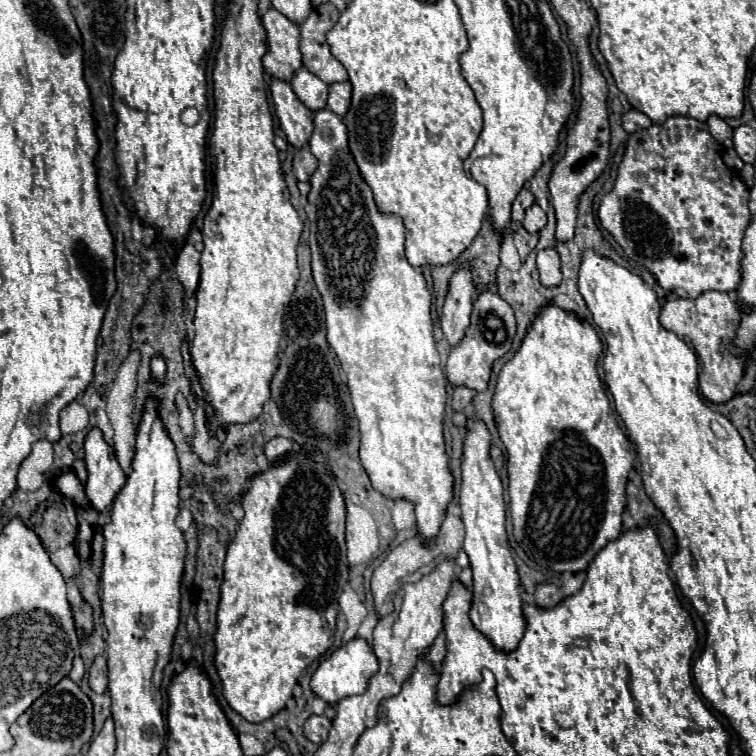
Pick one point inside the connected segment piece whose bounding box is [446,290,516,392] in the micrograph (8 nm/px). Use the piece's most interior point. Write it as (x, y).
(490, 335)

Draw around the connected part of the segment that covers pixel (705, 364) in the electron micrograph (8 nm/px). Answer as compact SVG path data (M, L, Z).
M704 292L698 298L678 298L670 296L662 306L660 324L684 340L700 360L700 390L710 402L728 402L736 384L744 374L744 352L736 346L736 332L740 328L742 308L726 292Z

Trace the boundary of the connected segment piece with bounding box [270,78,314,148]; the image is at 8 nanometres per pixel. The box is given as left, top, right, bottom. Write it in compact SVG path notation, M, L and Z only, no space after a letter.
M272 80L272 100L274 110L280 120L280 128L286 134L286 140L294 148L308 144L312 136L312 112L296 98L292 86L284 80Z

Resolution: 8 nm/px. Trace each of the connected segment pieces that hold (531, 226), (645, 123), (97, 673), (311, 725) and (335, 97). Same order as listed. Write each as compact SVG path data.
M532 204L528 210L526 210L526 216L522 220L522 226L528 230L528 232L538 232L546 226L546 212L538 206L538 204Z
M630 110L630 112L626 112L626 114L622 116L622 128L624 128L628 134L632 134L632 132L636 132L636 130L642 130L642 128L648 128L648 126L652 126L652 120L650 120L646 114L638 112L638 110Z
M96 656L92 662L92 668L88 672L88 684L96 694L102 694L108 686L108 678L106 678L106 658L104 656Z
M310 716L304 724L304 734L308 740L312 740L314 744L322 744L328 738L328 730L330 730L330 720L326 716Z
M336 82L328 86L328 108L336 112L338 116L344 116L348 106L350 106L350 96L352 96L352 86L350 82Z

